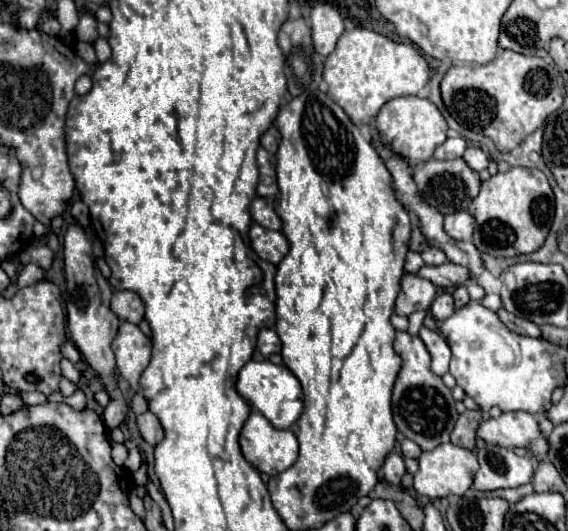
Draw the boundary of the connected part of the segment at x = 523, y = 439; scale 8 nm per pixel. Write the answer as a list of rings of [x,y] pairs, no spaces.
[[[527,411],[503,413],[497,419],[485,419],[477,427],[477,437],[501,447],[527,447],[535,457],[547,453],[547,441],[539,431],[537,419]]]

